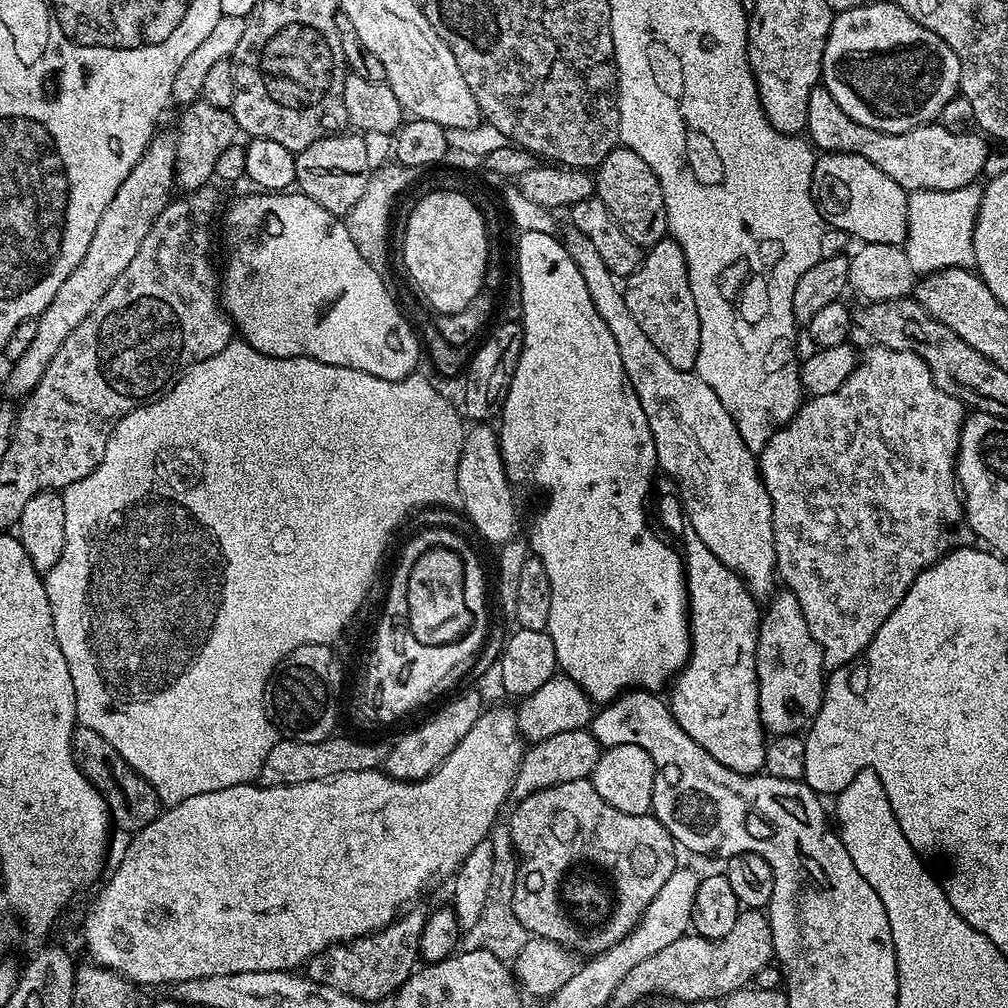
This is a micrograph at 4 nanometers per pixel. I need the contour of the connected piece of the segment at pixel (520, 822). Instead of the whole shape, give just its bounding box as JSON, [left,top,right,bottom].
[510,779,678,954]

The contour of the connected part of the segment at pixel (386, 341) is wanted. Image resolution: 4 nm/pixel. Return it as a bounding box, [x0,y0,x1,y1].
[218,190,422,380]

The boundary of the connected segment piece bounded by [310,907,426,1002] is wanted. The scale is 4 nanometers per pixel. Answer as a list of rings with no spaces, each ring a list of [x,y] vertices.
[[[415,908],[405,911],[379,932],[371,932],[369,936],[359,936],[357,940],[343,944],[333,944],[320,955],[313,956],[310,961],[312,979],[323,984],[335,984],[342,994],[350,994],[359,1000],[375,1002],[387,996],[389,999],[406,983],[421,959],[420,935],[426,912]]]

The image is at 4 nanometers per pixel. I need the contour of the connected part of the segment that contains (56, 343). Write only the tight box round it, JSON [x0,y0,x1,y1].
[8,131,176,397]

